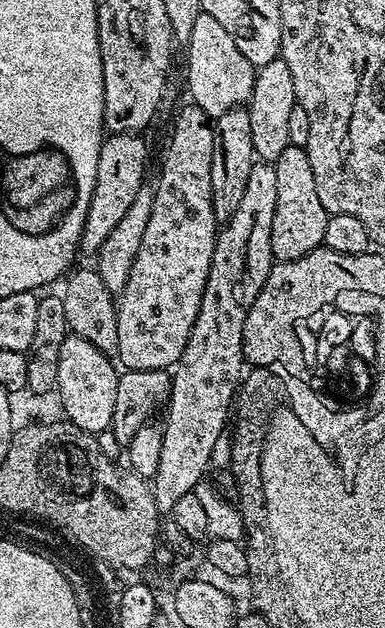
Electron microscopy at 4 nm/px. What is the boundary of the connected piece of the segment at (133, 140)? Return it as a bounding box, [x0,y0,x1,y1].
[79,133,147,257]

